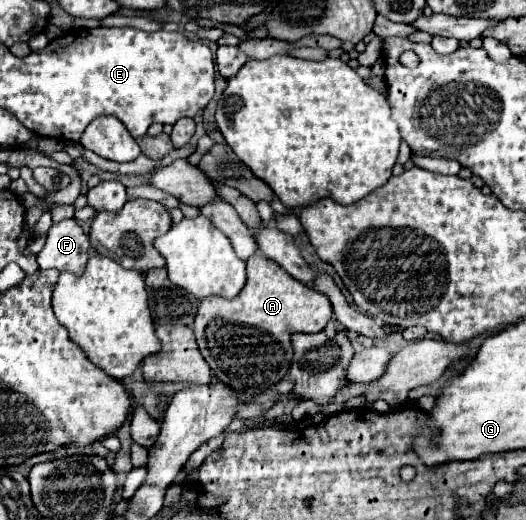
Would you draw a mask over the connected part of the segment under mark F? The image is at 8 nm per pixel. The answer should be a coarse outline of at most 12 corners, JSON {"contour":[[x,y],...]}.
{"contour":[[76,219],[54,223],[40,269],[82,275],[90,241]]}

